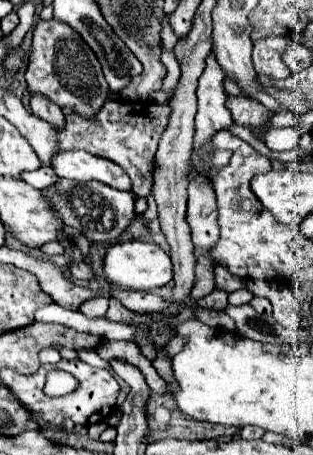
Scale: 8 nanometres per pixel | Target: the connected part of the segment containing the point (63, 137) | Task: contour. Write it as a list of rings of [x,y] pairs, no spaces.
[[[108,101],[106,109],[102,109],[94,121],[86,121],[78,115],[66,115],[64,127],[54,127],[58,147],[62,149],[84,149],[88,153],[106,157],[118,163],[132,179],[132,193],[138,197],[146,197],[152,191],[150,177],[150,161],[154,159],[154,151],[158,147],[160,135],[166,129],[166,119],[170,115],[168,105],[158,105],[154,101]]]

